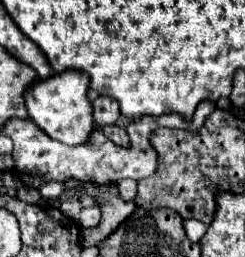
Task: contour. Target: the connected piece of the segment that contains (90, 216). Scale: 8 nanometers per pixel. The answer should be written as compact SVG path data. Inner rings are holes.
M91 207L91 209L83 209L83 211L79 213L77 223L79 223L81 229L89 229L89 227L95 227L95 225L99 223L99 219L101 219L99 207Z

